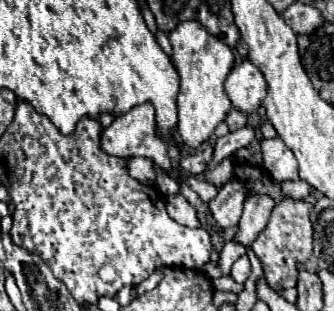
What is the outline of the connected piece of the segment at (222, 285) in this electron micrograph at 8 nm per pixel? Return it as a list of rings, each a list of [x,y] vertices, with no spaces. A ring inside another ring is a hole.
[[[228,275],[218,277],[218,279],[214,279],[212,283],[214,283],[214,287],[220,289],[220,291],[232,291],[232,293],[240,293],[240,291],[244,291],[244,285],[236,283],[236,281],[234,281],[232,277],[228,277]]]

